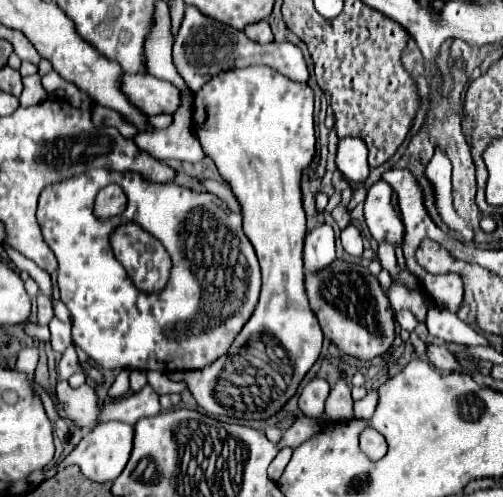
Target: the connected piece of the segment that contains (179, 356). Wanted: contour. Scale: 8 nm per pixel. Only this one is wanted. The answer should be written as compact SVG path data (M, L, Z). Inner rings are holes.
M96 168L78 178L68 178L64 182L56 182L46 186L40 194L38 202L38 224L42 228L44 240L52 246L58 258L58 288L60 300L68 306L72 314L72 340L78 348L82 348L98 366L106 370L200 370L220 356L224 356L244 324L250 320L260 294L260 266L254 254L254 248L246 234L242 232L242 218L236 212L222 208L216 202L216 196L210 192L196 192L174 182L170 184L154 184L138 176L136 172L116 172ZM108 182L118 184L128 196L126 210L110 220L98 220L92 212L94 198L100 188L108 186ZM124 222L136 222L146 232L162 242L172 258L170 282L162 292L146 294L138 290L124 266L116 260L110 234Z

